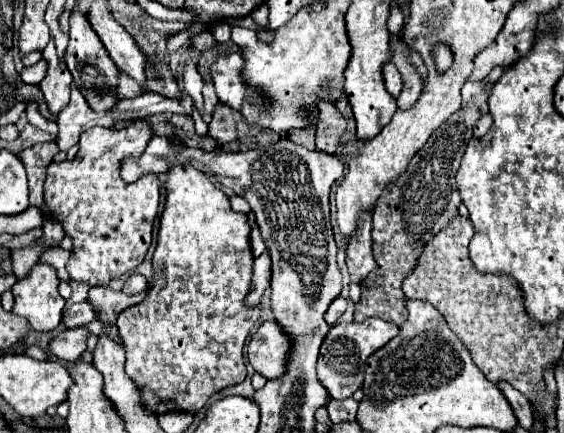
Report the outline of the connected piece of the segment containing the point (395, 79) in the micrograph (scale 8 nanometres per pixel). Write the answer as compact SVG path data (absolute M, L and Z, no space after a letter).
M388 63L388 65L384 67L384 81L386 81L388 93L394 95L394 97L398 97L400 91L402 91L402 87L404 87L404 83L402 83L402 75L400 75L400 71L396 69L394 63Z

